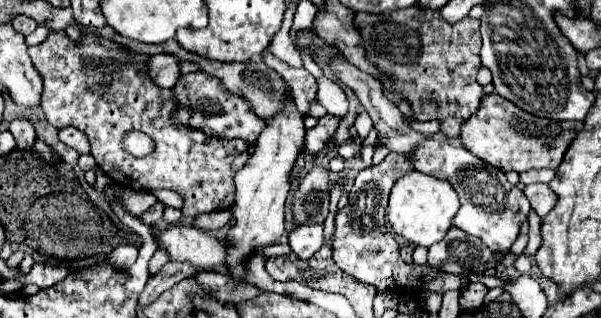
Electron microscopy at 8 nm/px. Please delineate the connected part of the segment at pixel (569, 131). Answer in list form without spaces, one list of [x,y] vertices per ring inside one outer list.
[[[485,94],[477,112],[463,124],[459,132],[461,144],[485,160],[487,164],[501,168],[503,172],[525,172],[531,168],[557,168],[563,160],[567,146],[583,128],[583,122],[559,122],[549,118],[537,118],[523,112],[499,94]]]

